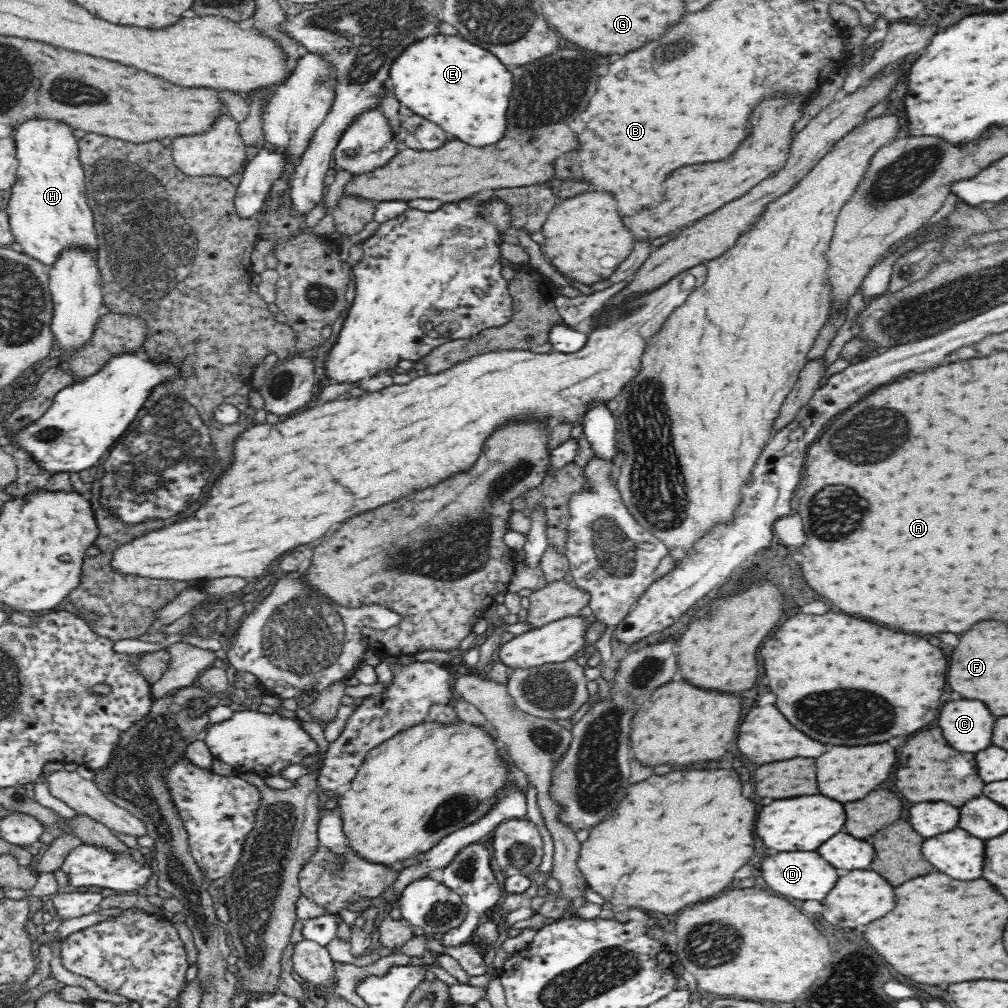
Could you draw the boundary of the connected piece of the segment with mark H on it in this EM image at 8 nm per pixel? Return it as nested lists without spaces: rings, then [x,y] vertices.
[[[28,117],[13,126],[17,180],[7,193],[8,198],[4,209],[15,241],[22,246],[25,253],[40,260],[46,266],[52,265],[60,251],[66,247],[76,245],[76,247],[88,247],[95,250],[97,245],[93,211],[89,207],[86,194],[85,170],[80,161],[78,140],[73,128],[70,128],[66,122],[48,117]]]

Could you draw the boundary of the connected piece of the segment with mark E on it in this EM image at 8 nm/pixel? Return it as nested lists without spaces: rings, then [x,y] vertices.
[[[437,35],[424,41],[410,44],[392,64],[389,72],[390,82],[394,85],[394,94],[404,112],[417,114],[440,126],[446,134],[456,140],[476,148],[498,144],[508,132],[508,102],[512,94],[512,74],[509,68],[490,51],[470,44],[462,38],[449,35]]]

